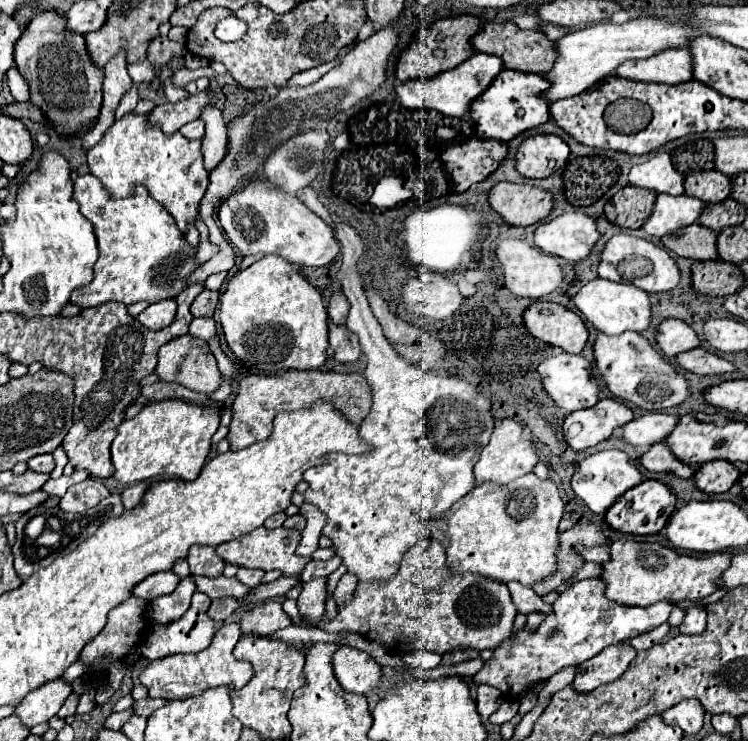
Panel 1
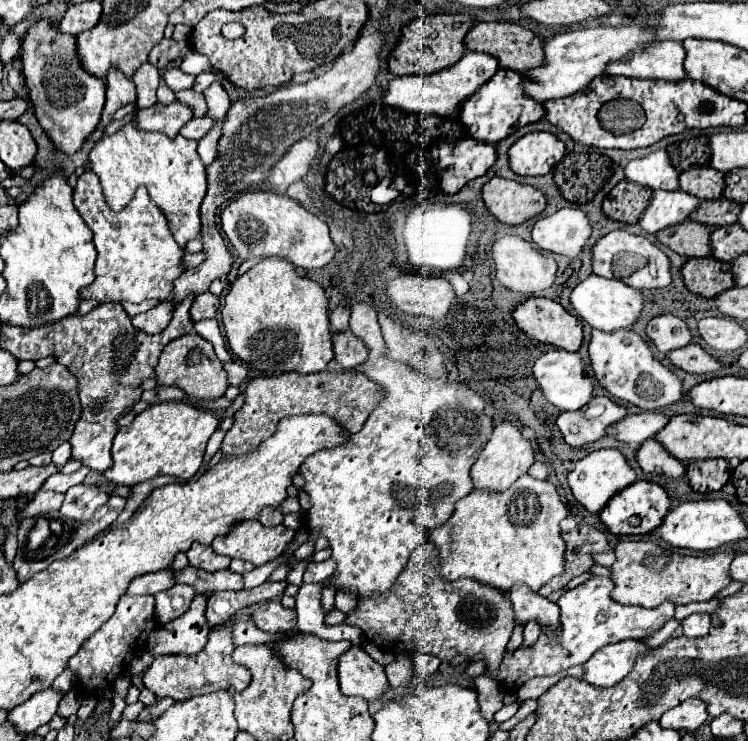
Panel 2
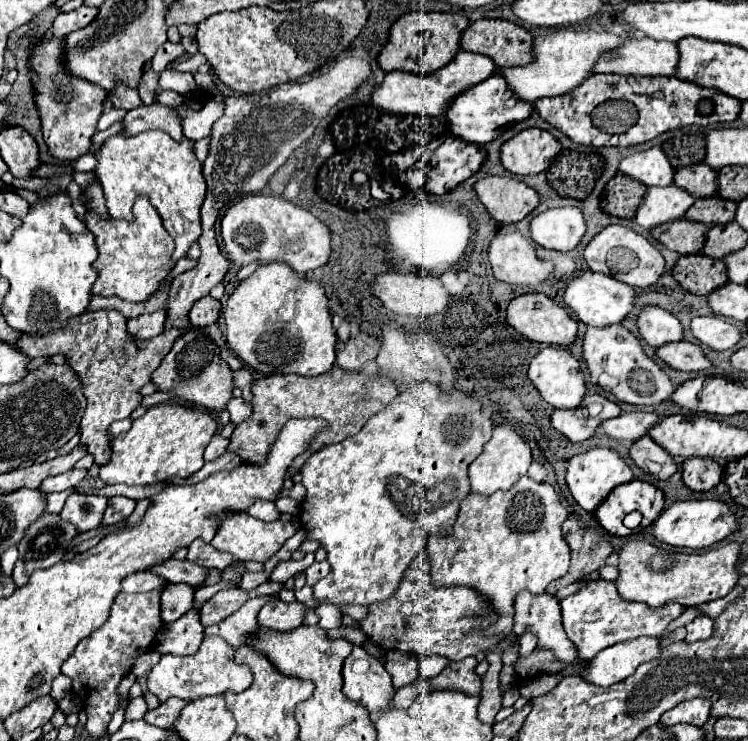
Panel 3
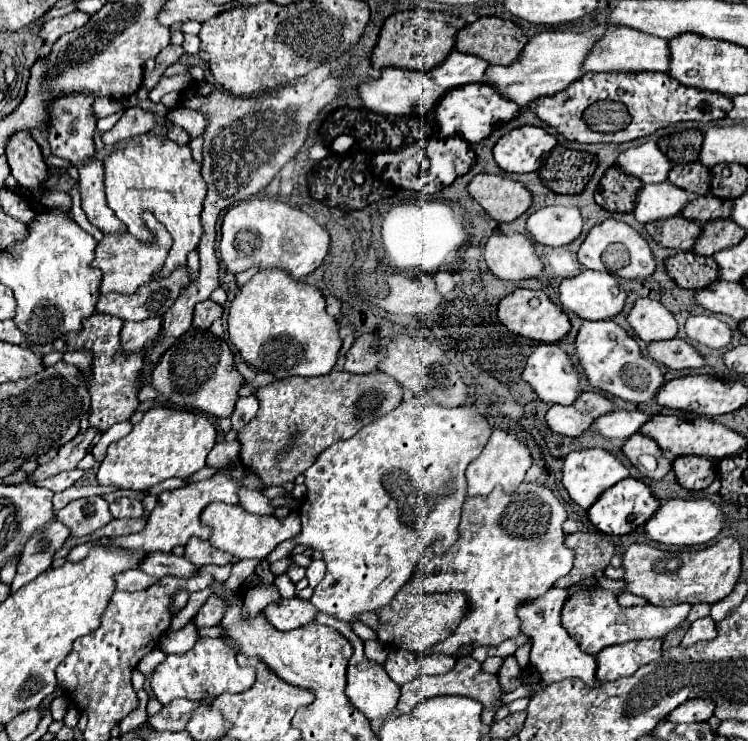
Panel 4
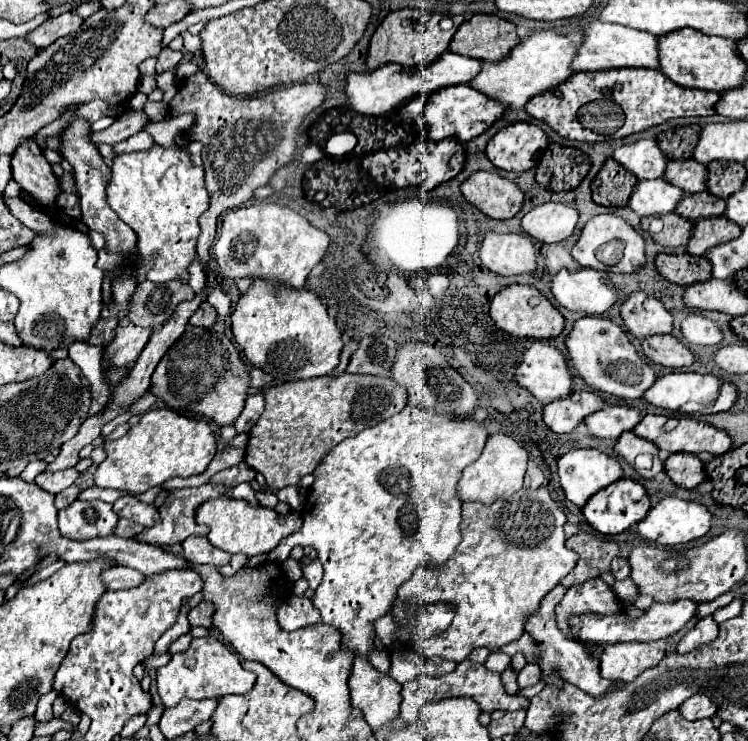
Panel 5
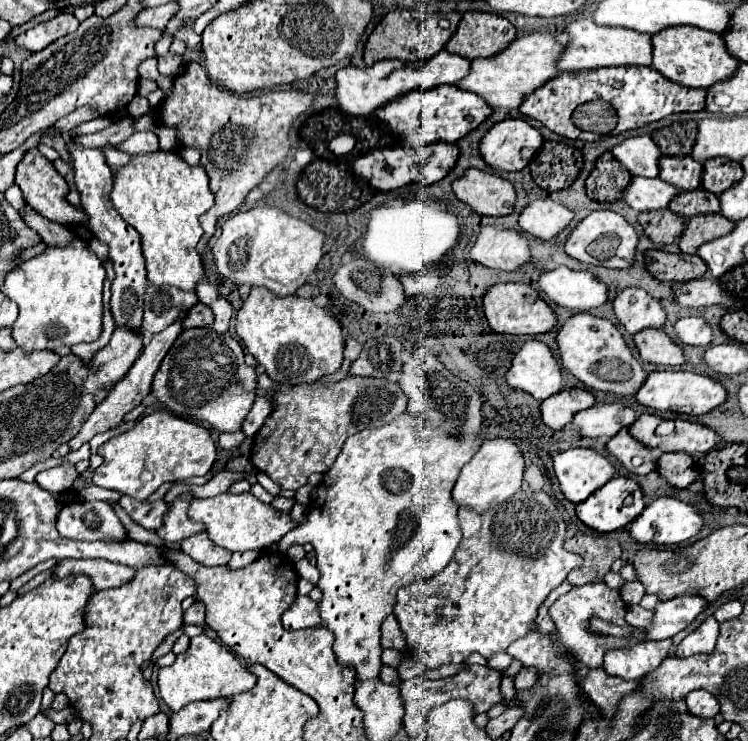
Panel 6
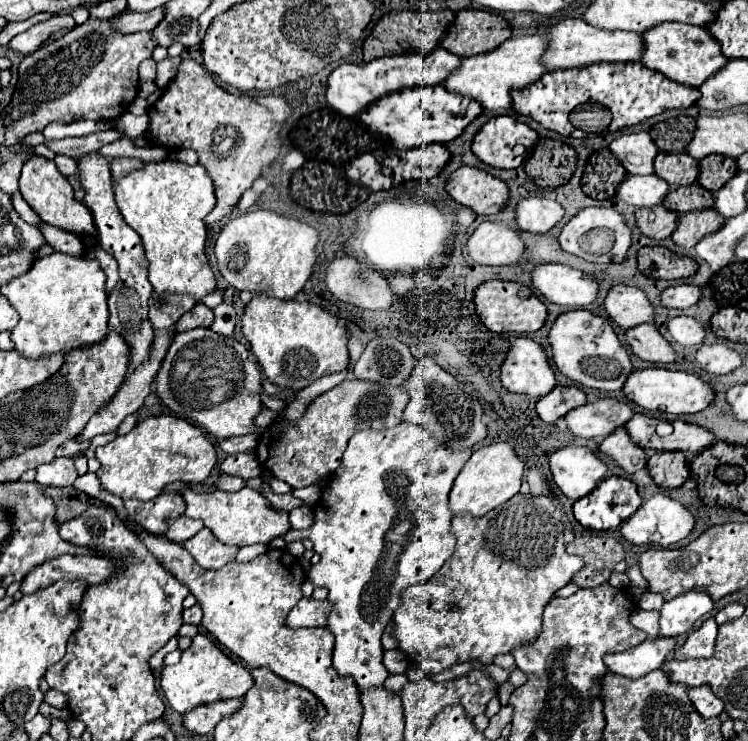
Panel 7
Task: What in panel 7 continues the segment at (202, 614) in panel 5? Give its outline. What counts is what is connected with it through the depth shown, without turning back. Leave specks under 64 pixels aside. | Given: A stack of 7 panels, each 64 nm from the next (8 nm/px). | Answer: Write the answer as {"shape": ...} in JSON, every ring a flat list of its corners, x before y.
{"shape":[[194,604,192,608,188,608,188,610,184,610,184,622,186,624,200,624,200,620,202,620,202,608,200,608,200,604]]}

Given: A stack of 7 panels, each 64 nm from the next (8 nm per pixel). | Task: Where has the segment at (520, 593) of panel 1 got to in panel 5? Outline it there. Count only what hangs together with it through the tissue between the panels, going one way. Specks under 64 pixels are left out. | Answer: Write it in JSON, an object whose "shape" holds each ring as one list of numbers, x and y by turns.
{"shape":[[564,586,552,588,552,590,544,596,544,600,540,602,538,610,532,612,532,616,528,616,528,620,526,620,526,624,524,624,524,630,526,630,526,632,534,638,534,642,538,644,538,666,542,668,542,678,540,678,540,681,536,685,521,689,517,692,517,694,528,699,531,699,543,690,546,686,546,678,548,678,550,674,556,674,556,676,564,678,566,682,576,684,578,688,582,688,584,692,588,692,590,696,596,696,596,698,602,696,602,694,606,694,606,692,610,692,610,690,614,688,614,684,616,684,616,682,612,682,612,680,604,680,604,678,600,676,598,660,596,660,580,642,572,640,570,636,566,636,566,634,558,628,558,624,556,624,556,606,558,606,560,600,564,598,564,594,566,594,566,588,564,588]]}

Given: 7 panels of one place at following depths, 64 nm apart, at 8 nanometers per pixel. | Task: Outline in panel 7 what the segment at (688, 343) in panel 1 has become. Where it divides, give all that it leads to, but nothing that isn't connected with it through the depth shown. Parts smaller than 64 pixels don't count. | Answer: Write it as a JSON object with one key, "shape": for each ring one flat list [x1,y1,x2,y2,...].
{"shape":[[616,284,606,296,606,310,610,318,624,330,638,324,650,324,656,318,652,302,640,288]]}

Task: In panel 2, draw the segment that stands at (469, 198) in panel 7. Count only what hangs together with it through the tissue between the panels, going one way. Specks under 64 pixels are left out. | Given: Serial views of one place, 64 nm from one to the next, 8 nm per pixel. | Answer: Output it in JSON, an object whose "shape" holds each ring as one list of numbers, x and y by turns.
{"shape":[[492,178,484,186,484,202,504,224,522,224,536,218,546,208,546,196,540,190,504,178]]}

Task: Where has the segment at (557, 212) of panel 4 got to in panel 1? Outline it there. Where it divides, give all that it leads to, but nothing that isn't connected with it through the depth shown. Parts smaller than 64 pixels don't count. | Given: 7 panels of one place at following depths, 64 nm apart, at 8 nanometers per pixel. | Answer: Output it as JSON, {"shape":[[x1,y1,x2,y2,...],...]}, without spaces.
{"shape":[[566,212,560,218,544,222,544,224,538,226,538,230,534,234,534,242,544,252,560,256,560,258,570,260,570,262,580,262,580,260,588,258,598,240,600,240,600,232,596,230,596,222,590,216,582,214,582,212]]}

